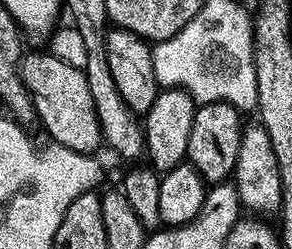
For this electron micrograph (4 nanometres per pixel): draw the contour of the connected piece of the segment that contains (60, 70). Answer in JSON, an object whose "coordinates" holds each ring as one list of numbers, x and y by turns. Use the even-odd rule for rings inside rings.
{"coordinates":[[49,52,27,53,21,60,20,71,23,86,30,94,38,113,41,129,46,129,55,143,84,154,97,151,97,146,103,145,96,104,93,103,83,71,72,68,72,64,64,64,64,60,56,60,56,56]]}

